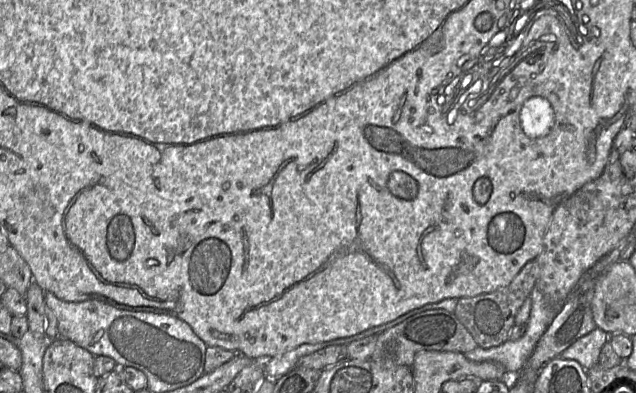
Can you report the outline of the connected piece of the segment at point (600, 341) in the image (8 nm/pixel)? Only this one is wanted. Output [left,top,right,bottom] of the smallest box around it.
[559,327,609,371]

